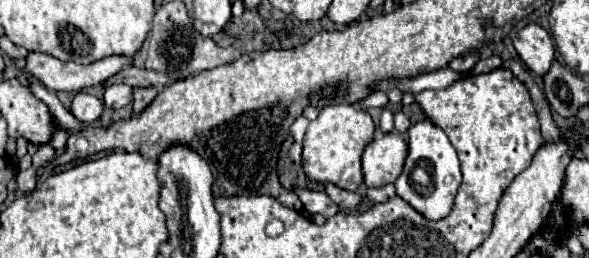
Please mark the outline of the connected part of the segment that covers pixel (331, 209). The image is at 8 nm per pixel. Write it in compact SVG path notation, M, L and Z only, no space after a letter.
M291 188L303 202L303 208L307 208L311 214L323 214L325 218L331 218L337 214L337 204L329 200L325 192L313 192L313 190L303 190L303 188Z

